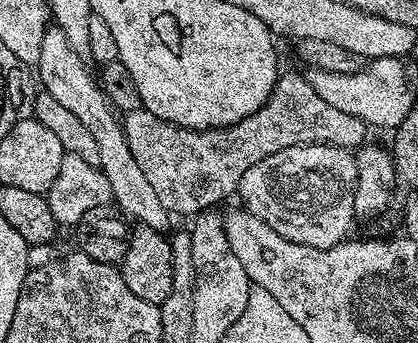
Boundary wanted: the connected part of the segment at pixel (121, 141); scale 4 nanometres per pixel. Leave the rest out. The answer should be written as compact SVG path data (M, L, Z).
M49 27L45 31L45 39L41 41L41 55L37 62L37 77L42 88L57 103L62 103L71 114L81 119L83 126L93 135L97 143L98 166L102 169L105 179L109 179L112 202L120 213L126 215L132 222L153 227L153 231L163 233L173 221L172 214L161 207L161 199L157 199L157 191L145 179L141 167L137 167L137 159L133 159L133 151L129 151L129 143L125 139L122 120L107 102L96 76L87 70L88 62L73 51L65 31L58 27Z

